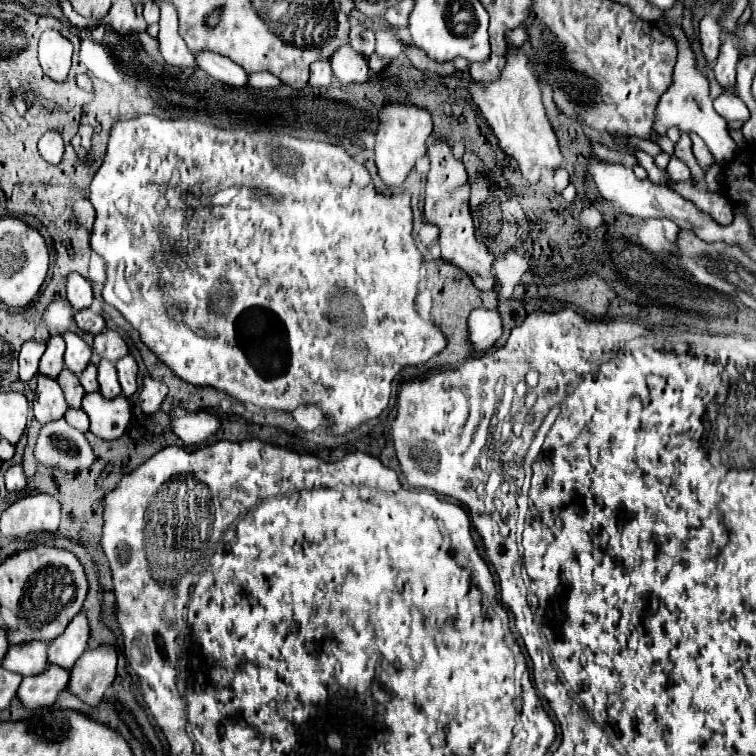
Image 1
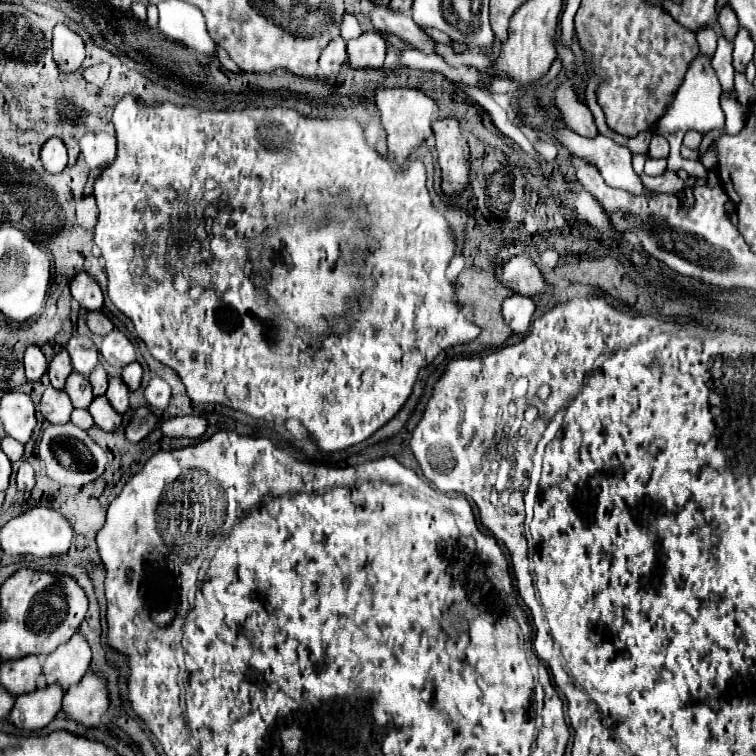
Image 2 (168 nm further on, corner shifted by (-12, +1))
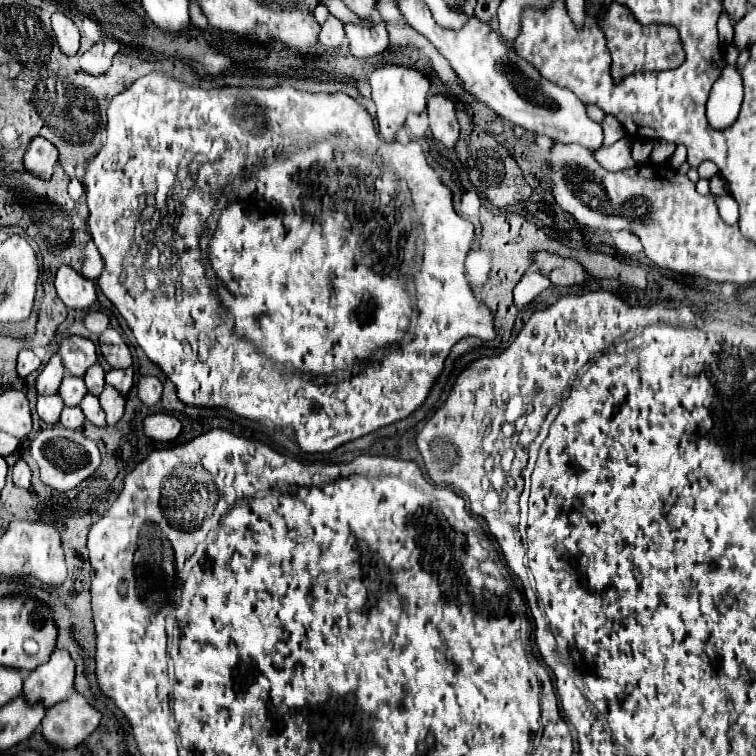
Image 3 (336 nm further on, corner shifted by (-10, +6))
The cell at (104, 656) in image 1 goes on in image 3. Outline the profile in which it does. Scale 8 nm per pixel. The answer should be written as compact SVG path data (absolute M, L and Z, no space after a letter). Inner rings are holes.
M72 694L58 706L46 710L42 718L42 738L62 750L80 746L100 724L100 712L94 710L82 694Z

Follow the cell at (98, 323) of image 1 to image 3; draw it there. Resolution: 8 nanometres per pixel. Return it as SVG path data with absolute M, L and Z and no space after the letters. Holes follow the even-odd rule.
M88 312L86 314L86 320L84 320L86 328L92 332L92 334L102 334L106 328L108 328L108 316L104 312Z

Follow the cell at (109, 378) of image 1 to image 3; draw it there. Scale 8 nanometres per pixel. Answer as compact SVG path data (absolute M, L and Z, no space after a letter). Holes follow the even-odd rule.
M106 384L106 388L98 396L98 400L100 400L102 410L106 412L108 426L114 426L122 418L122 414L124 414L124 402L126 402L126 398L122 394L118 394L118 390L114 390L112 386Z

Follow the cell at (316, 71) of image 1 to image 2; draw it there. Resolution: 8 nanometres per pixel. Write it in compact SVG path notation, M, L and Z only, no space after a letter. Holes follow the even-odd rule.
M334 39L320 55L320 71L330 77L338 75L342 65L346 63L346 41L344 39Z

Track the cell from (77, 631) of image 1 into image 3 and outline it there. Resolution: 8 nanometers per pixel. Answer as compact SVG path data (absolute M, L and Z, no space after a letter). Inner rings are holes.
M54 650L48 662L32 670L24 680L24 700L52 708L68 698L74 686L74 660L66 650Z

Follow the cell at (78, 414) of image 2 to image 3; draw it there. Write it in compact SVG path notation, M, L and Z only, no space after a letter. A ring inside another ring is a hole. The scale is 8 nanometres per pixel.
M74 406L74 408L64 408L62 410L62 416L60 416L60 422L62 422L62 426L66 426L66 428L80 428L82 424L84 424L84 414L82 414L82 410L80 410L80 406Z

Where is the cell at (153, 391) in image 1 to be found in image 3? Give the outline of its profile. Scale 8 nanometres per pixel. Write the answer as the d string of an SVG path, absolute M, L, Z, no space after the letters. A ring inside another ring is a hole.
M140 376L138 380L138 398L146 406L154 406L160 402L162 396L162 384L156 376Z

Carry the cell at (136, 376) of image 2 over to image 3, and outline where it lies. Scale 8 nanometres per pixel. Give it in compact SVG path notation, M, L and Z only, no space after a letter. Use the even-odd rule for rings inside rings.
M132 368L106 372L106 384L114 386L122 396L126 396L130 392L132 384L134 384L134 372L132 372Z

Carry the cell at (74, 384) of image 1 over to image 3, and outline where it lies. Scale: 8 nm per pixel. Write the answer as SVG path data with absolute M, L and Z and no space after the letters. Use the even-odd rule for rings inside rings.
M70 374L64 376L62 384L60 384L60 390L58 390L58 396L64 400L66 406L78 406L82 402L82 398L86 396L86 386L84 386L84 380L82 378L74 378Z

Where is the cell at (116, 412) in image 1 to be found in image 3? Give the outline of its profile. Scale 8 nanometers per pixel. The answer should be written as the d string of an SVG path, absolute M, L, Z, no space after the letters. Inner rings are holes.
M86 394L84 400L80 402L80 408L82 408L82 412L84 412L88 422L92 422L94 426L106 426L106 416L102 414L102 408L98 406L98 398L96 396Z

